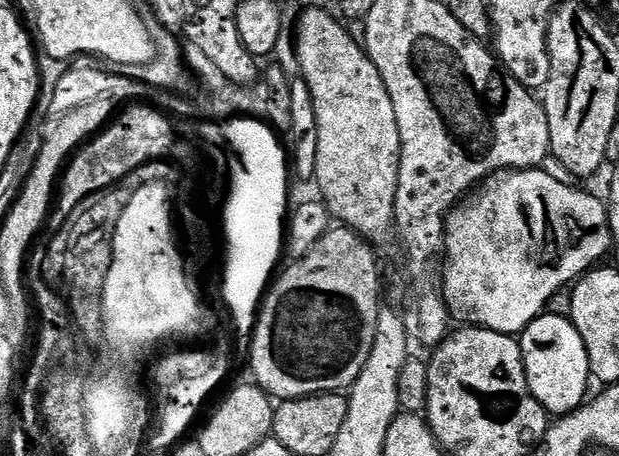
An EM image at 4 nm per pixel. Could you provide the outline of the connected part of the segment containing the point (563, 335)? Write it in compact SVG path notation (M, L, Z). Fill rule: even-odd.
M542 313L519 335L521 355L525 365L525 384L531 388L535 400L550 416L564 416L578 410L586 401L591 375L587 348L568 317Z

